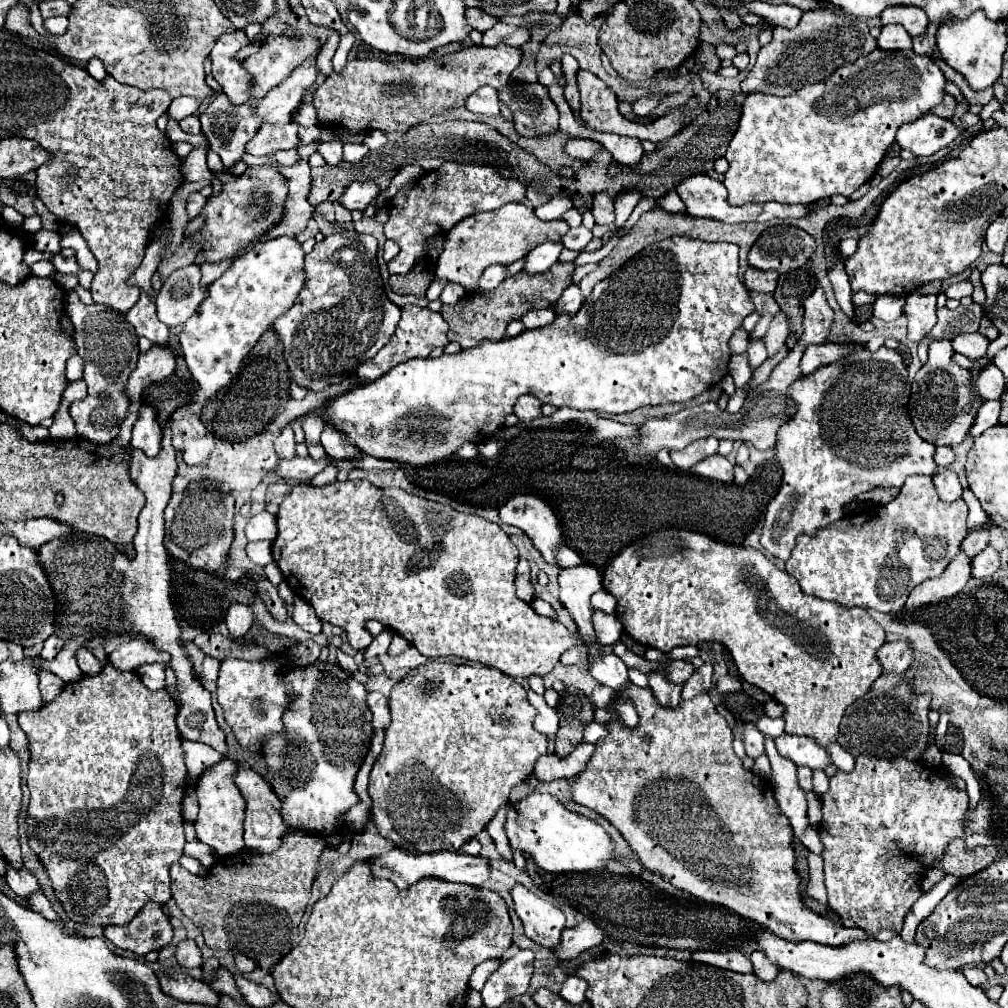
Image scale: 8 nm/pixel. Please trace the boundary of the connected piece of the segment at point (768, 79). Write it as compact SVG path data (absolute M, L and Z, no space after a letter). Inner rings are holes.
M832 8L808 10L802 14L796 28L774 28L774 38L768 46L760 48L752 72L742 82L742 92L788 96L804 84L820 82L840 68L840 64L870 54L876 46L864 20L852 20L852 16L844 16Z

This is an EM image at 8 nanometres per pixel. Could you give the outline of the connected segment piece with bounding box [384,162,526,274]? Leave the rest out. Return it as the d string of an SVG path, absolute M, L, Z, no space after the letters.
M456 162L442 164L442 168L428 172L428 176L422 176L414 184L410 194L404 194L400 190L388 202L386 210L390 214L390 220L384 224L384 234L400 246L398 256L388 262L388 272L406 274L412 268L412 262L416 262L422 254L424 242L436 234L446 234L462 218L484 210L496 210L508 202L520 202L524 196L526 188L524 184L520 184L520 180L504 180L496 176L496 170L488 166L468 166Z

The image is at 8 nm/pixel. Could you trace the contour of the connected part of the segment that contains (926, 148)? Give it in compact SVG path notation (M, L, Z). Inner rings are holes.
M924 114L914 122L902 124L896 142L916 156L932 156L940 148L952 144L960 132L962 130L956 128L950 120L938 118L934 114Z

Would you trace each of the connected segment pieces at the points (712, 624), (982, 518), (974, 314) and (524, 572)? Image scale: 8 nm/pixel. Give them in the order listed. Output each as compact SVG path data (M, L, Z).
M672 530L672 536L658 540L654 544L630 544L624 552L620 552L620 556L616 556L604 572L604 588L618 600L616 604L616 618L622 622L624 630L638 640L644 646L650 648L658 648L662 652L670 652L676 646L688 646L688 644L698 644L698 642L718 642L722 646L726 646L736 662L736 668L740 672L740 676L758 686L760 690L768 692L772 698L776 698L780 704L784 704L786 712L784 712L784 720L786 720L786 734L794 734L794 736L808 736L812 740L816 740L818 746L828 746L834 742L836 732L838 732L838 724L846 712L846 708L856 702L858 698L862 698L872 682L880 676L880 664L876 664L876 652L878 648L886 642L886 634L882 630L882 626L864 610L864 608L840 608L840 604L832 604L814 596L808 596L800 590L796 578L788 576L786 572L778 570L764 554L760 554L754 548L744 548L744 546L730 546L730 544L722 544L712 540L706 534L698 534L698 532L690 532L690 530Z
M966 488L964 490L964 502L968 504L968 508L970 508L970 516L968 516L968 532L972 532L972 530L976 530L976 528L980 528L980 526L984 526L984 524L988 524L988 516L986 516L986 512L980 508L980 502L976 500L976 496L972 496L972 492L970 492L970 488Z
M978 304L960 306L956 310L948 310L948 308L938 310L938 322L936 322L936 326L918 344L918 356L920 356L920 360L924 362L924 352L928 350L928 344L932 340L940 340L940 338L952 340L958 334L976 332L978 330L978 324L980 324L980 318L982 318L982 308Z
M520 558L518 568L516 568L516 596L530 604L534 600L534 590L532 590L532 582L530 582L530 568L528 568L528 560Z

